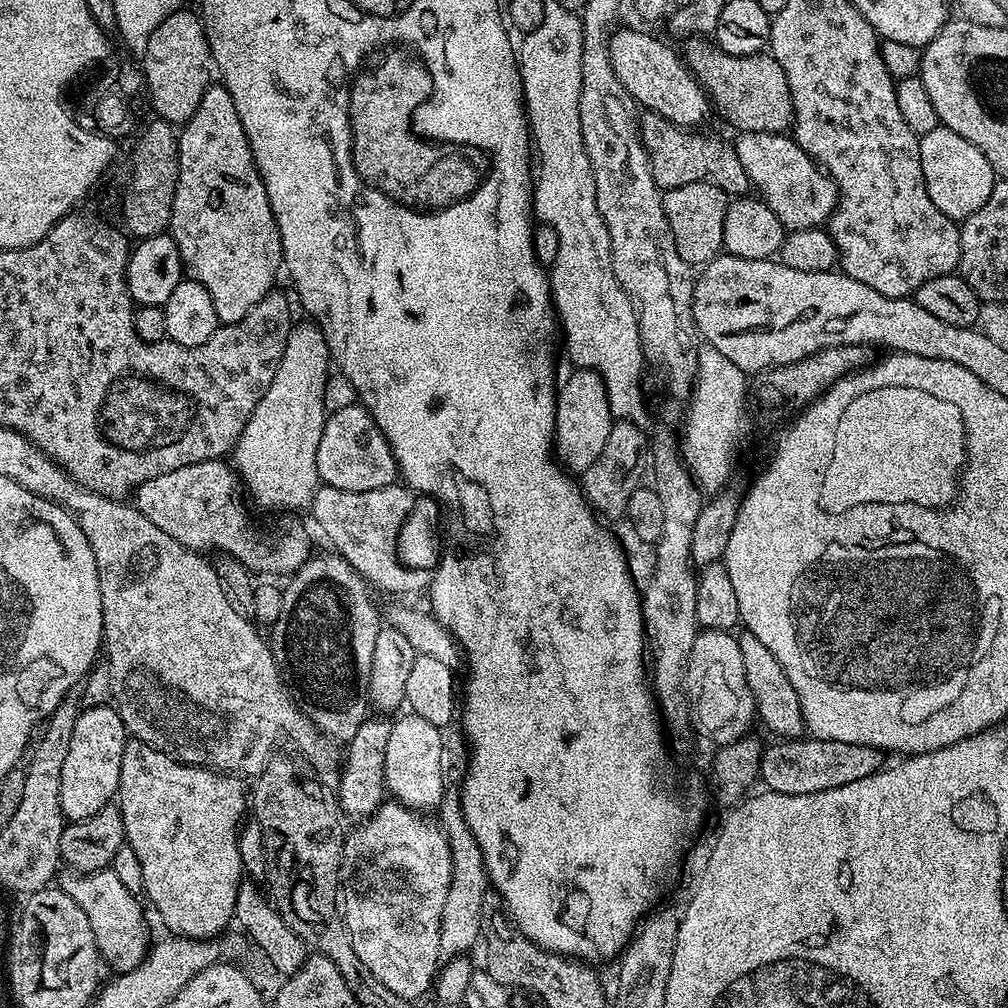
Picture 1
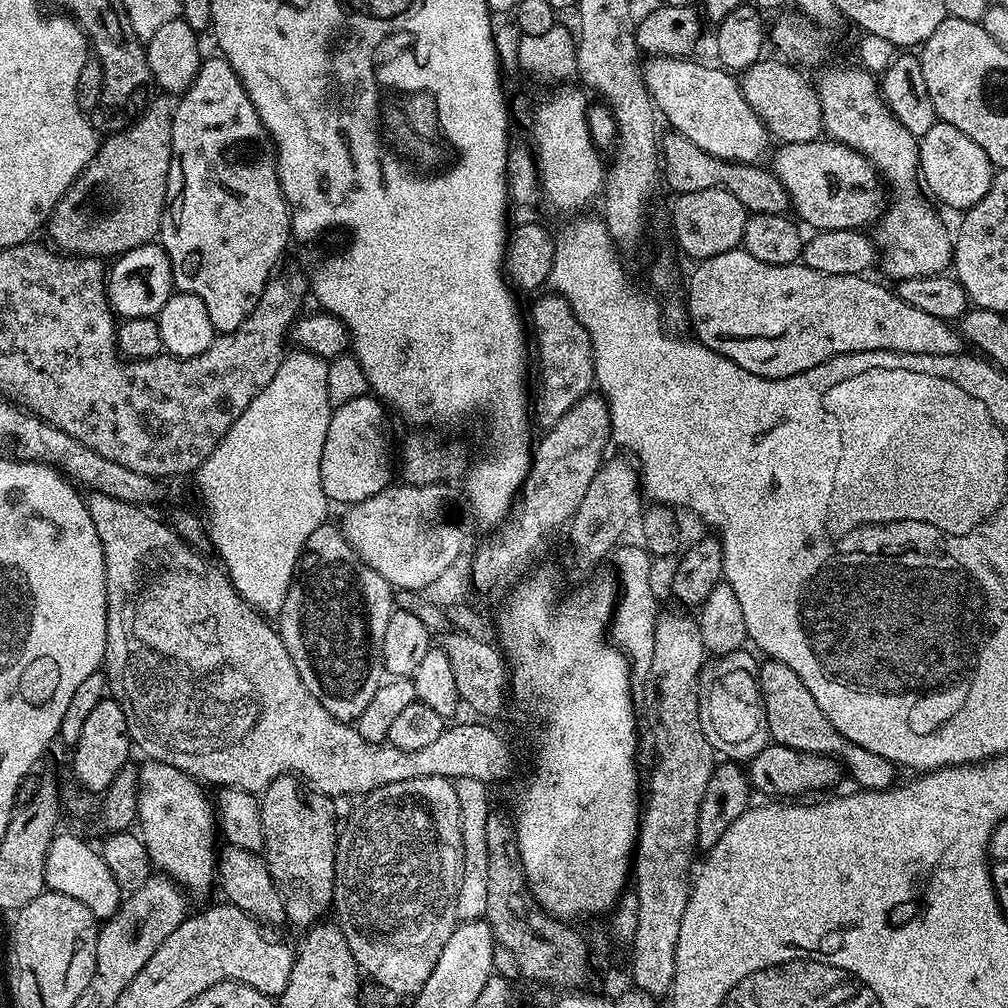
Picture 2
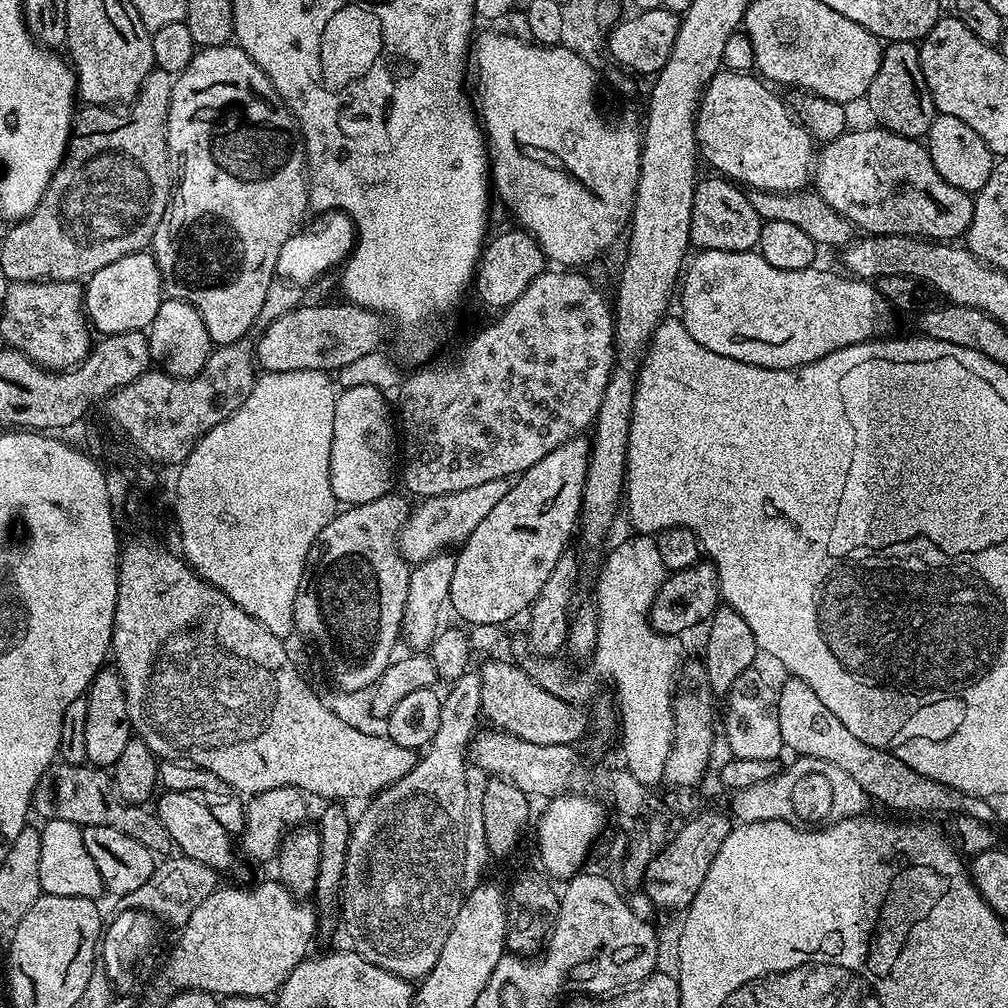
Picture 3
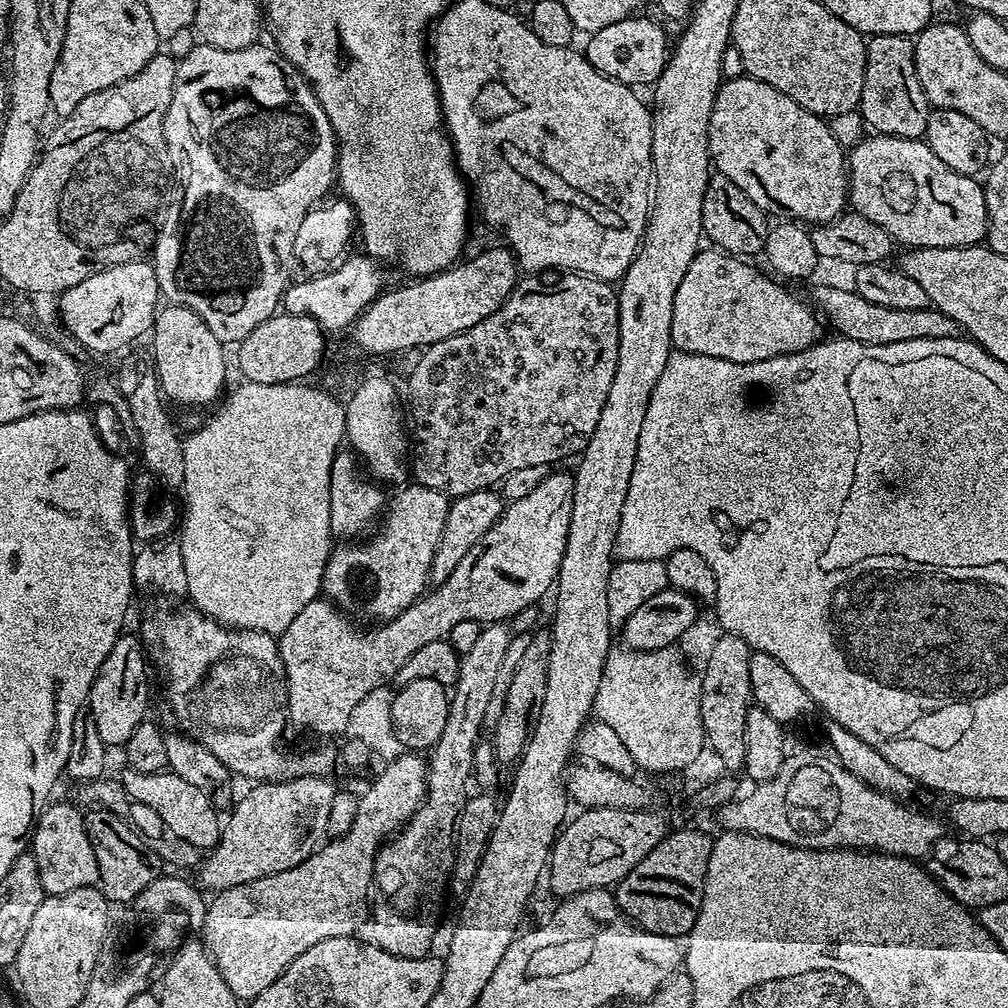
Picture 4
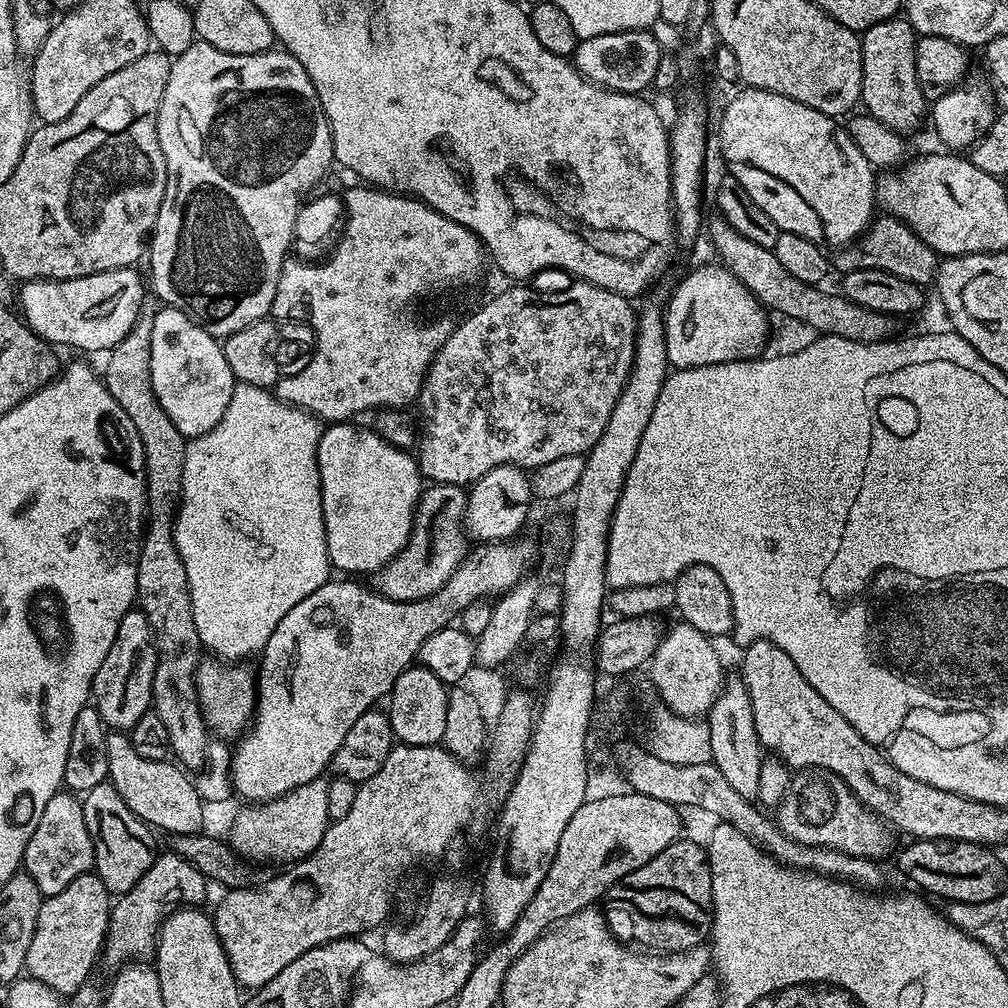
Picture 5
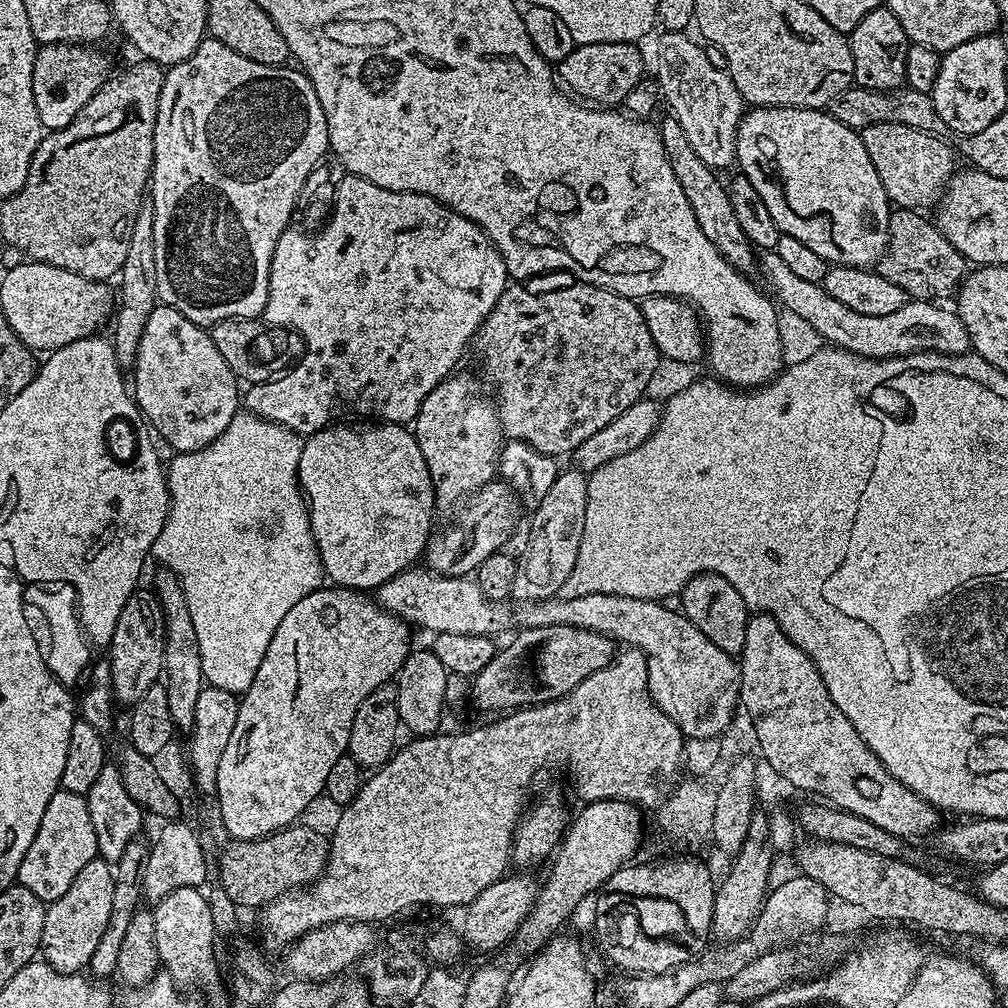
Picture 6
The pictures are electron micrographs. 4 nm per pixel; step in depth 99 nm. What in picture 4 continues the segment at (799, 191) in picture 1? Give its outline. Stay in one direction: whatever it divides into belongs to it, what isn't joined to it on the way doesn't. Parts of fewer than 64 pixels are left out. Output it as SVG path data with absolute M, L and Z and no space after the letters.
M879 134L865 135L864 139L860 140L846 156L848 162L848 198L850 201L851 211L862 214L862 218L870 218L870 222L874 222L878 226L882 226L891 234L893 241L897 245L908 244L909 249L913 248L969 248L972 244L980 244L988 234L988 211L986 210L986 198L984 197L983 183L975 176L967 176L966 174L958 174L958 170L950 170L950 166L946 166L946 162L942 162L942 158L938 158L938 154L934 154L934 150L930 150L930 146L923 139L911 140L910 138L898 138L897 136L881 136Z

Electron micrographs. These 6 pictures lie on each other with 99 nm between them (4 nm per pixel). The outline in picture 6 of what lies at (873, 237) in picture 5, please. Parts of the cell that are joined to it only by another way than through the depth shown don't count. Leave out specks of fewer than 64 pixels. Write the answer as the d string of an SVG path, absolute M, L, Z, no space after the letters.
M896 208L888 223L888 245L878 261L882 278L902 286L902 290L913 300L929 302L943 301L943 296L951 297L959 289L966 275L964 255L942 235L927 215L910 208Z

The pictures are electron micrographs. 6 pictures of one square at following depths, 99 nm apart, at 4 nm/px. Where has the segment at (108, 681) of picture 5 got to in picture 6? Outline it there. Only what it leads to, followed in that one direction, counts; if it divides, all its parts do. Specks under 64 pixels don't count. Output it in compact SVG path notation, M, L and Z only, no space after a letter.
M137 590L126 602L126 606L122 606L122 614L118 614L118 626L114 626L109 644L112 645L109 646L106 656L112 663L112 695L115 703L125 706L137 704L142 694L146 694L146 690L150 690L150 686L161 679L164 670L164 611L155 591Z

